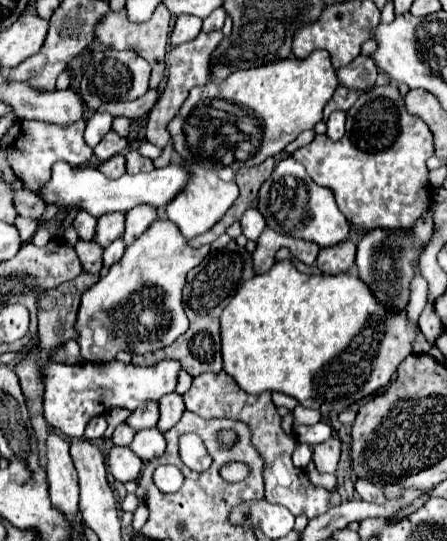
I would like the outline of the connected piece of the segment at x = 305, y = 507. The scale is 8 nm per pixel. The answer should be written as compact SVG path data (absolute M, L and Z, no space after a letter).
M224 371L220 373L202 373L194 377L192 387L182 395L184 405L188 411L198 413L204 419L212 417L228 417L228 419L238 419L250 425L252 429L252 443L260 451L260 455L266 461L264 467L264 481L266 481L266 499L278 505L284 505L290 509L292 515L306 515L308 519L314 519L322 513L326 513L330 505L330 491L324 487L316 487L308 475L292 465L292 451L296 447L296 439L282 429L282 417L278 415L270 393L260 393L260 395L248 395L242 391L230 375Z

